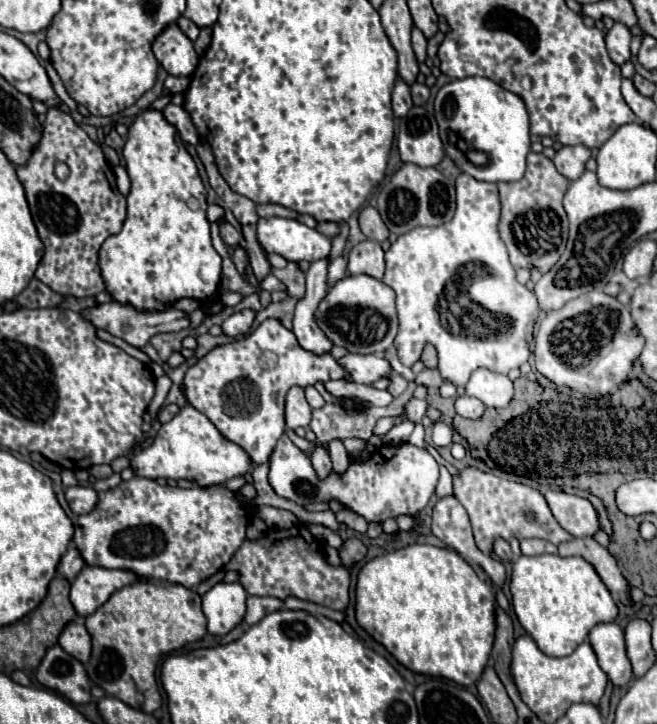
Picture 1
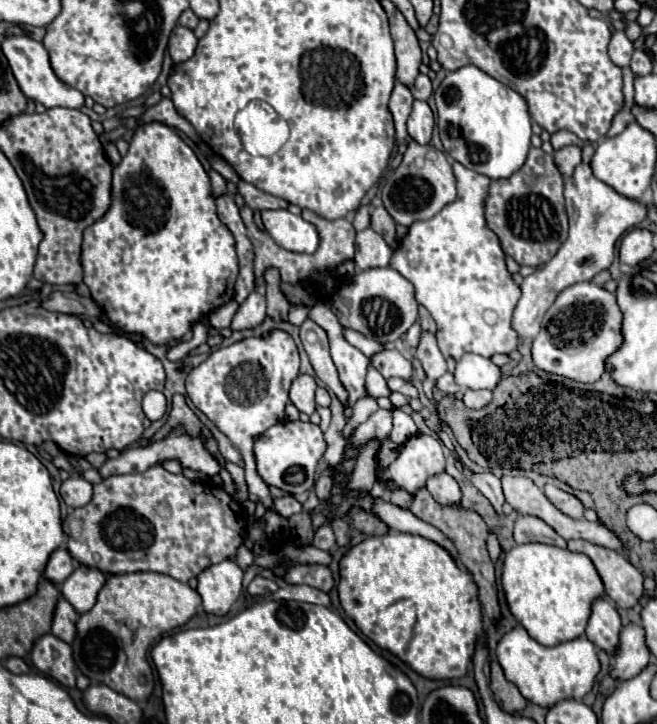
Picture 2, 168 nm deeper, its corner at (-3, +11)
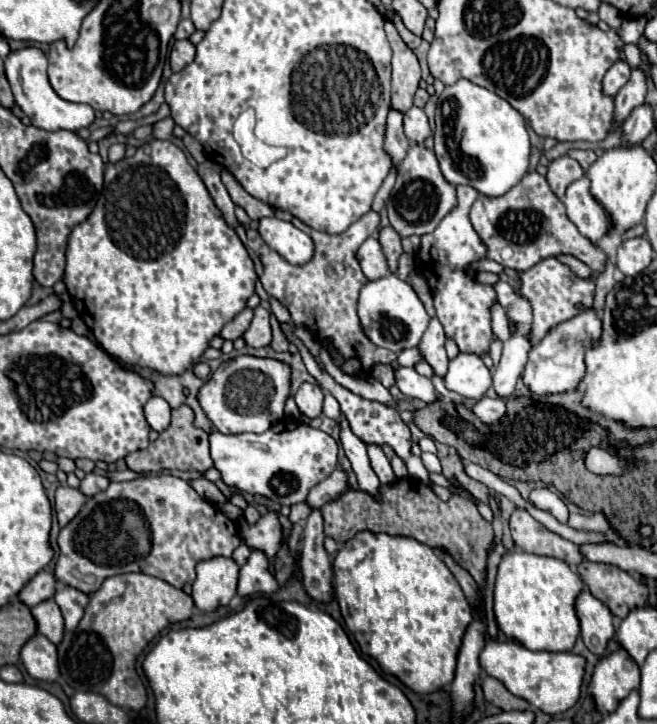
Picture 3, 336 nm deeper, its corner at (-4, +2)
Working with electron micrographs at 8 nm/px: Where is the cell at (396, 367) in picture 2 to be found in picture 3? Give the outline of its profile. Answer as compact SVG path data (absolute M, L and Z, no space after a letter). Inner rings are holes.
M399 368L395 372L397 378L397 386L399 390L407 396L407 398L419 398L423 402L435 402L437 400L437 392L435 386L429 378L417 374L413 368Z

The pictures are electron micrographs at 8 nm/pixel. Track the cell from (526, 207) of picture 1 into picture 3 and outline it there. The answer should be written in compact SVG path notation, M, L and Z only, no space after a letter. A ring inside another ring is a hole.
M537 172L527 174L505 196L499 196L499 198L479 196L471 206L469 218L481 242L487 248L499 248L501 264L523 264L523 270L527 270L543 258L573 254L575 258L585 262L595 276L605 268L605 262L607 262L605 250L599 246L593 246L593 242L589 242L589 238L585 238L577 230L577 226L567 218L565 206L561 204L561 200L551 192L547 180ZM481 218L489 218L489 220L481 222Z

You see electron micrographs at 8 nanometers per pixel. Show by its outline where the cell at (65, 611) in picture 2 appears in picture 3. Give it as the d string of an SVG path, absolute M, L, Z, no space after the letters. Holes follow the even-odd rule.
M49 598L49 600L33 606L31 614L35 618L37 632L47 636L53 644L61 642L61 638L63 638L63 616L61 616L61 610L55 604L55 600Z

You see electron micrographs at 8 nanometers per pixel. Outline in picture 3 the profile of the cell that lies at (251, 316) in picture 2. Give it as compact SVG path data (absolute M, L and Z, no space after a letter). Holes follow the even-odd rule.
M257 306L255 308L255 318L249 326L249 330L245 332L245 342L247 346L251 348L263 348L263 346L269 346L271 342L271 324L269 324L269 310Z

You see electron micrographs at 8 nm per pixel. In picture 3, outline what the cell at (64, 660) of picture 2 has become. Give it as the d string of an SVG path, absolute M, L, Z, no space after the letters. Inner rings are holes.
M35 634L21 648L21 660L29 676L45 682L53 682L59 676L57 648L43 634Z

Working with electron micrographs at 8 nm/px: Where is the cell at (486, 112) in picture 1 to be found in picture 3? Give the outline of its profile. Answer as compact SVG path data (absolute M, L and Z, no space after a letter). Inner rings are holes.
M461 78L445 86L435 112L435 156L445 180L453 186L473 186L479 194L497 198L507 194L529 166L529 134L523 116L497 94Z

